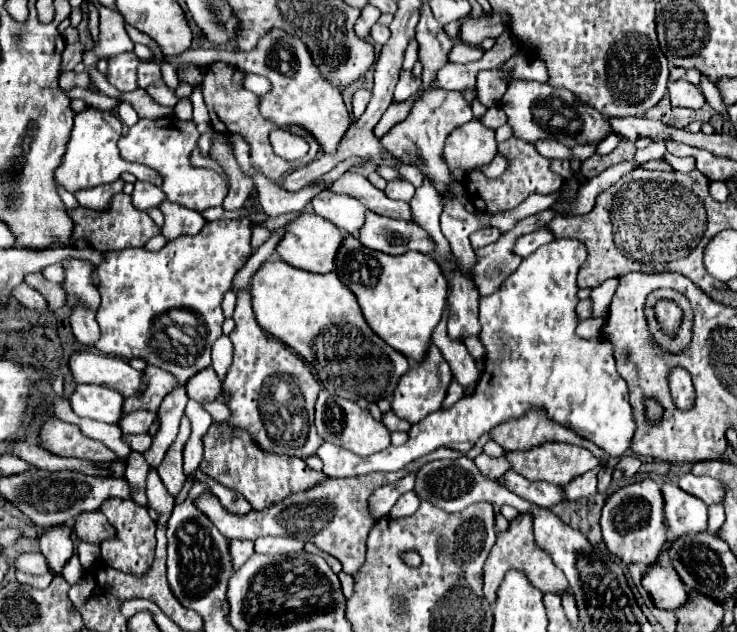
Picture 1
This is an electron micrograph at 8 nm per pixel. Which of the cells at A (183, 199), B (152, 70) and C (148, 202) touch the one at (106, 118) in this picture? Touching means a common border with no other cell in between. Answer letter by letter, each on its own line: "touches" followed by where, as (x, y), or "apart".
A: touches (137, 162)
B: apart
C: touches (149, 181)

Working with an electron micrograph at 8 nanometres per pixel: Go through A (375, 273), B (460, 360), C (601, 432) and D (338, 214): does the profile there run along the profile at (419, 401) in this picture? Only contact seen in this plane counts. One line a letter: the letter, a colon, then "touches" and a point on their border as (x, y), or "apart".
A: touches (425, 356)
B: touches (444, 359)
C: touches (427, 415)
D: apart

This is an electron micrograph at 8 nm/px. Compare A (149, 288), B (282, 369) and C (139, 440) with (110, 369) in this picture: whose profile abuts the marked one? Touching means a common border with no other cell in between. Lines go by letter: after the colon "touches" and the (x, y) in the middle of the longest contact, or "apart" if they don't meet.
A: touches (112, 355)
B: apart
C: apart

